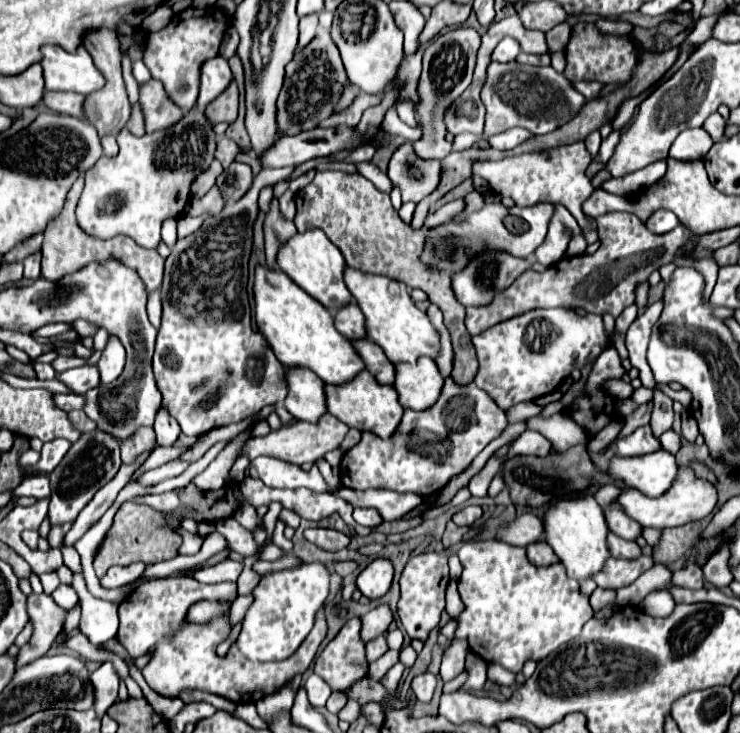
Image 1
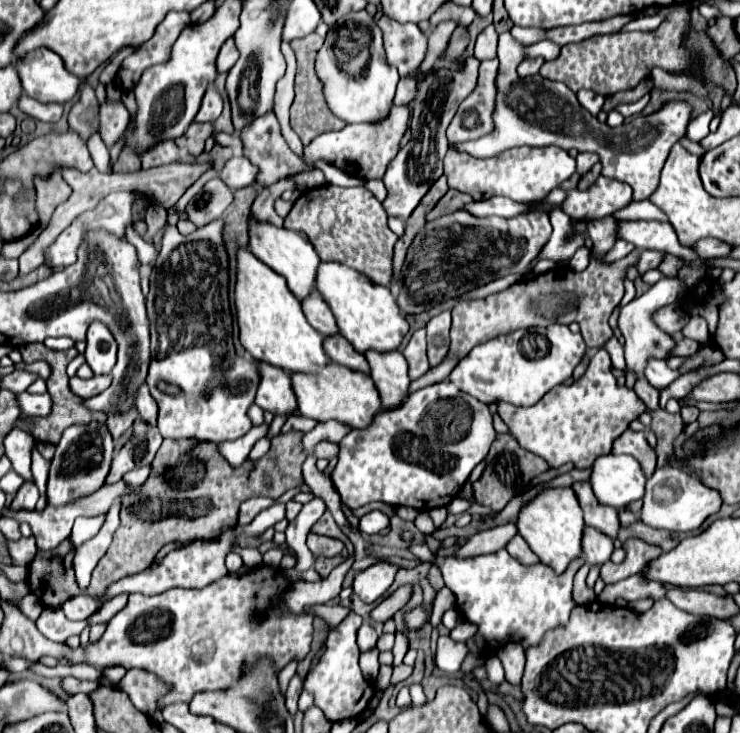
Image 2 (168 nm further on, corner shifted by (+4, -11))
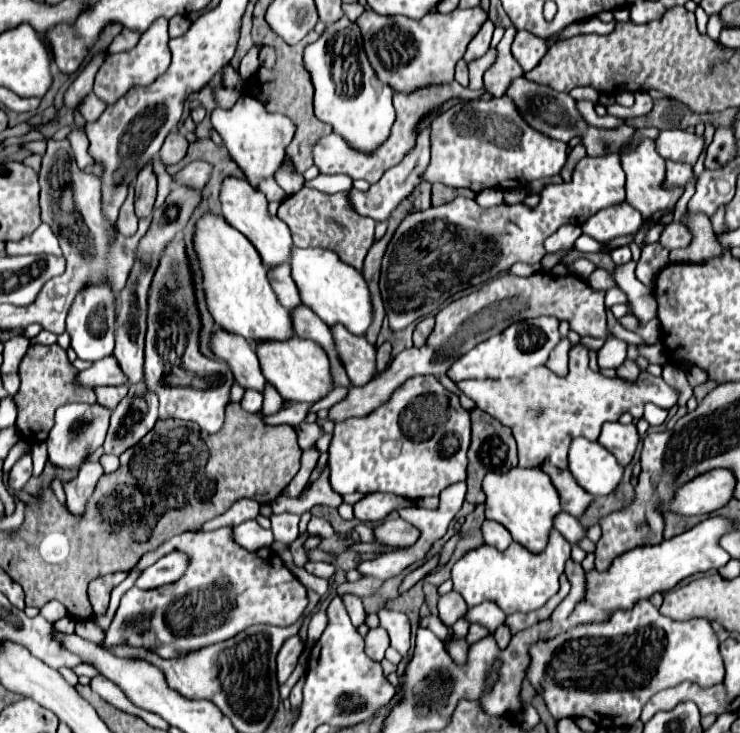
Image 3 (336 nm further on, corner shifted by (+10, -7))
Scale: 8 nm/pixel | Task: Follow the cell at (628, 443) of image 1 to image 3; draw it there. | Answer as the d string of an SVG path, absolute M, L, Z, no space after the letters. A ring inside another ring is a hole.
M604 423L602 433L598 437L598 443L606 447L610 453L616 455L616 459L628 467L634 459L636 447L640 443L640 435L636 431L636 425L622 425L622 423Z

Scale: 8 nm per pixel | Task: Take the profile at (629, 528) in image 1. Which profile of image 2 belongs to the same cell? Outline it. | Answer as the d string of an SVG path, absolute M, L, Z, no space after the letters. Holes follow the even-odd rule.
M576 481L572 485L576 497L578 497L578 503L582 507L582 513L584 513L584 523L602 531L604 535L608 537L616 537L618 533L618 527L620 527L620 521L618 521L618 511L614 507L604 507L596 501L594 493L592 493L592 487L588 481Z

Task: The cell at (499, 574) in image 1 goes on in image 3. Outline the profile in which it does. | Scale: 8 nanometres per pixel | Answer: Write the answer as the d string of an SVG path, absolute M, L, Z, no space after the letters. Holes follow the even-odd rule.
M552 531L550 537L552 539L548 547L540 555L532 555L526 547L520 547L520 543L512 543L504 553L488 547L486 543L468 551L452 567L454 591L464 597L468 607L474 607L482 601L494 601L506 615L516 611L530 613L544 607L548 599L558 593L558 577L564 573L566 561L572 553L572 545L558 531Z

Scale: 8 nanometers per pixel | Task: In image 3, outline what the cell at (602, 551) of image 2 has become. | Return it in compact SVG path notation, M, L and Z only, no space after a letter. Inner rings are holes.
M560 513L554 521L554 527L572 543L572 545L578 545L588 533L586 533L586 527L572 515L568 513Z

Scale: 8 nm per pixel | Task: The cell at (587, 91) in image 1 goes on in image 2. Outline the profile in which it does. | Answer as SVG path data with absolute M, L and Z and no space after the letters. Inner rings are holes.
M578 91L576 97L584 105L584 109L588 109L592 115L598 115L598 111L604 105L604 97L598 93L592 93L592 91Z

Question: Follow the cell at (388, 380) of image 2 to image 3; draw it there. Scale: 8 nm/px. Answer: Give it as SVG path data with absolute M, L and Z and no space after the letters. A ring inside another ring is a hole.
M334 327L336 349L344 361L346 373L356 387L364 387L370 379L378 375L376 371L376 347L366 341L366 337L356 337L344 327Z

